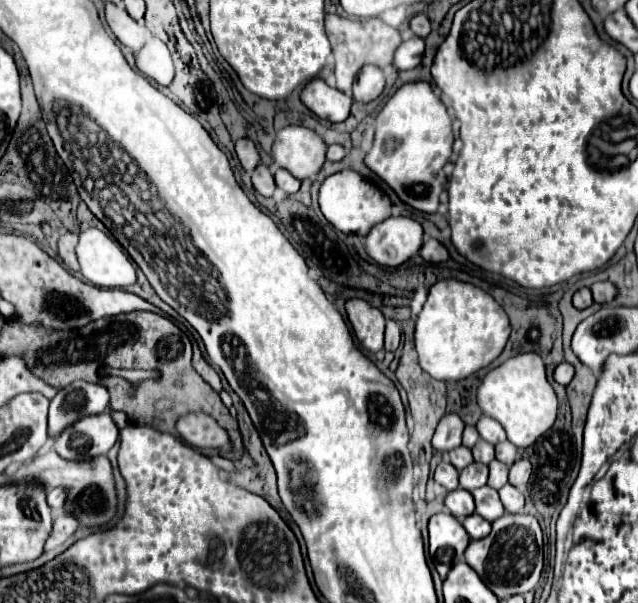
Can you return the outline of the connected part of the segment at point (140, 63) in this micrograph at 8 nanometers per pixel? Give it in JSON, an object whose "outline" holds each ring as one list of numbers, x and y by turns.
{"outline":[[159,38,147,42,145,48,135,52,133,56,139,72,143,72,147,78,153,78,157,84,163,86,167,86,173,80,173,72,175,72,173,62,167,46]]}

